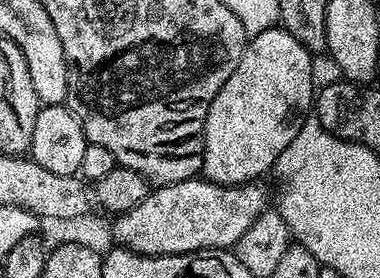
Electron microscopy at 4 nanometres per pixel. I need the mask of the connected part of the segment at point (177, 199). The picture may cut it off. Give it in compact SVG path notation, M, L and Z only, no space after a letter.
M203 176L187 178L181 182L175 182L169 186L157 185L155 189L148 193L146 200L142 200L142 204L134 204L134 208L130 208L125 214L119 215L115 219L116 222L112 226L112 234L117 238L119 245L125 250L133 250L139 254L149 254L150 256L162 256L163 254L197 254L199 250L228 250L235 247L238 240L242 240L242 236L246 232L246 228L250 228L250 224L254 224L254 220L258 220L258 216L262 216L264 210L269 209L268 194L256 182L246 182L243 186L219 186L217 182L210 182Z

